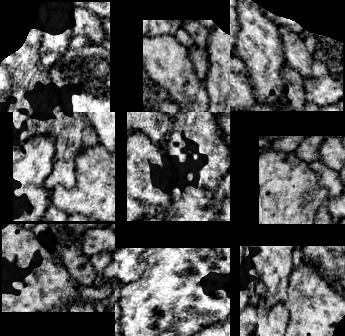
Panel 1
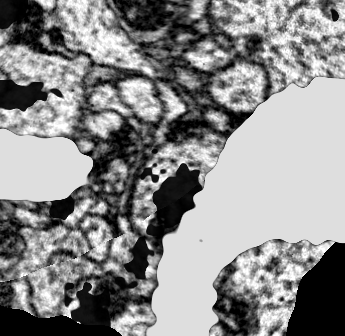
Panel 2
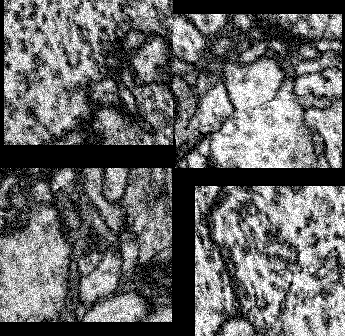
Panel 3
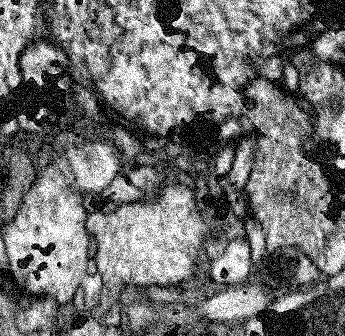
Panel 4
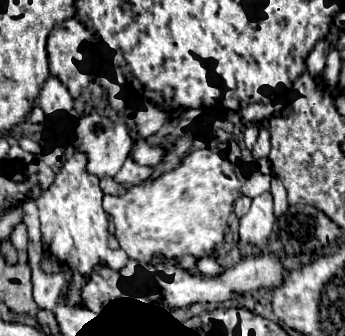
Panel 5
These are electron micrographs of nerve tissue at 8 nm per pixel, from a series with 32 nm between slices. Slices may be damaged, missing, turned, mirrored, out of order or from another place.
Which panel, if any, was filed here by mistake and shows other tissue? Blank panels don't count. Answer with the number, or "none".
1

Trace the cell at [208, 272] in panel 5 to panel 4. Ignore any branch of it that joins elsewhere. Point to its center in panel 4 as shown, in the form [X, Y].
[161, 294]

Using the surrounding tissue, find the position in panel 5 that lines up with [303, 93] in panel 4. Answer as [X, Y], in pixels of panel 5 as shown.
[340, 89]

